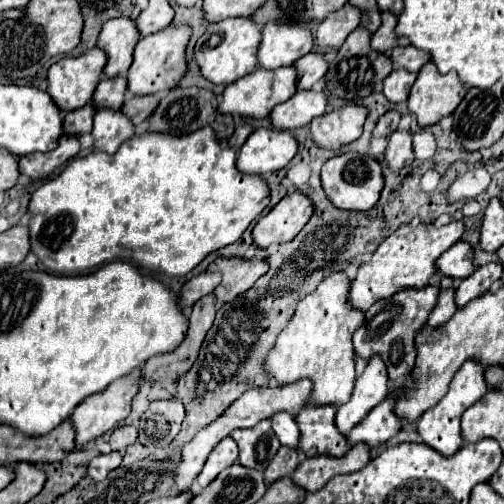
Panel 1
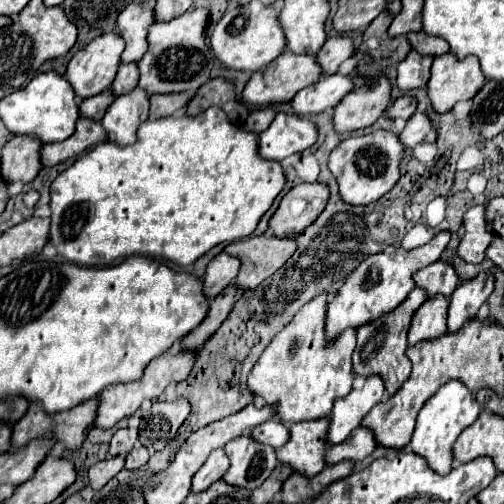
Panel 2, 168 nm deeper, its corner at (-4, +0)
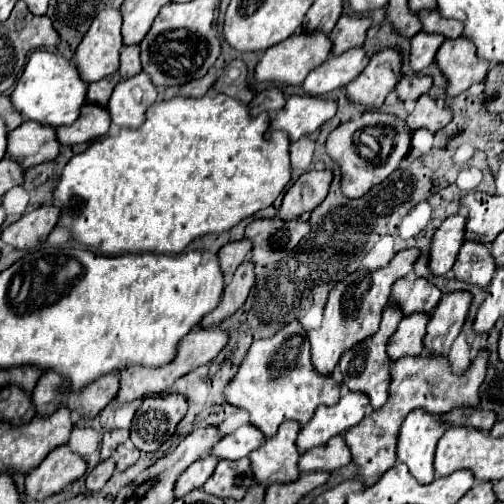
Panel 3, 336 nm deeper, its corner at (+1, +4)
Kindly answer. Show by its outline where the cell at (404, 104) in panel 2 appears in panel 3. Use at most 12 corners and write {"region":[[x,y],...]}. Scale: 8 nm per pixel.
{"region":[[403,75],[395,91],[401,101],[419,99],[431,75]]}

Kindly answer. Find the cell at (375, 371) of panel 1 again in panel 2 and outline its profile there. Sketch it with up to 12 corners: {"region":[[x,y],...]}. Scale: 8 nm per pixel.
{"region":[[370,375],[364,389],[336,401],[328,443],[336,445],[384,397],[384,379]]}

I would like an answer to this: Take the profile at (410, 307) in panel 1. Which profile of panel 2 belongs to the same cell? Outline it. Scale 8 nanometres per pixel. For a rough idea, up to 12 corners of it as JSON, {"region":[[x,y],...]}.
{"region":[[416,287],[400,307],[358,329],[356,375],[382,375],[388,395],[408,379]]}

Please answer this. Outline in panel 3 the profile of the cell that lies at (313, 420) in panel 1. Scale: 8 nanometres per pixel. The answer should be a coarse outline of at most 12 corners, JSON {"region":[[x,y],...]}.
{"region":[[299,423],[275,437],[249,455],[259,485],[299,479]]}

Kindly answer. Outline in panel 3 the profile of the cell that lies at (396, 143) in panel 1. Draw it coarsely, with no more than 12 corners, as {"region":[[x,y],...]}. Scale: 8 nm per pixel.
{"region":[[421,95],[407,117],[411,129],[427,127],[431,133],[453,119],[449,107],[437,107],[429,95]]}

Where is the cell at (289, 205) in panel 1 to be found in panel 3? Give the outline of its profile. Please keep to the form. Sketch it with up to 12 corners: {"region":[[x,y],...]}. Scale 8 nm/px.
{"region":[[331,169],[303,173],[285,193],[281,219],[311,213],[329,193]]}

